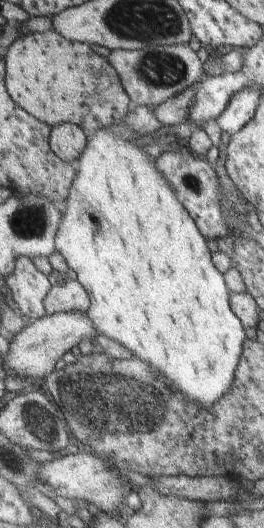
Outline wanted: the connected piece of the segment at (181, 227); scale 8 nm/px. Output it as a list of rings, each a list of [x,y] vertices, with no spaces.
[[[100,128],[89,135],[87,147],[83,150],[76,166],[78,174],[65,201],[63,222],[57,236],[57,251],[77,274],[77,280],[88,291],[91,298],[89,315],[95,322],[99,335],[105,335],[122,344],[132,352],[134,358],[151,364],[151,367],[158,368],[160,374],[166,376],[166,380],[172,380],[172,384],[178,384],[178,388],[184,388],[184,392],[187,392],[193,399],[200,400],[201,403],[209,404],[211,407],[230,390],[238,363],[243,355],[245,342],[248,339],[245,326],[231,307],[232,290],[227,283],[225,274],[220,272],[216,268],[216,264],[212,262],[212,252],[206,244],[206,237],[202,234],[187,206],[179,199],[168,177],[157,167],[157,160],[147,151],[146,147],[140,146],[134,141],[124,140],[107,128]]]

